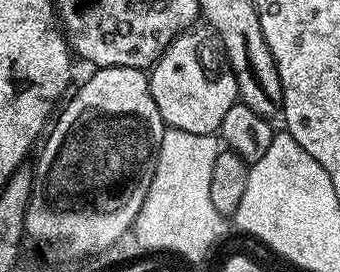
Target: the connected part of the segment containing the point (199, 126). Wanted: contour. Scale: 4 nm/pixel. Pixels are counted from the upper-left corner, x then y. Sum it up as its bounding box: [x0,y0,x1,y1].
[148,34,239,136]

